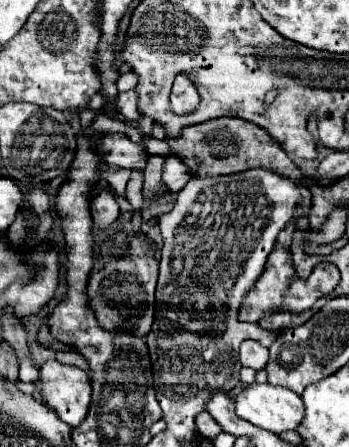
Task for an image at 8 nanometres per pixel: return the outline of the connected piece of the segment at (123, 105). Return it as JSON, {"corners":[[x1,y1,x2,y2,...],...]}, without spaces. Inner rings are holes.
{"corners":[[130,89,126,93,118,93,118,111,126,117,128,123,138,121,138,117,140,117,140,113,136,109,136,101,138,101,138,97,136,97,134,89]]}

